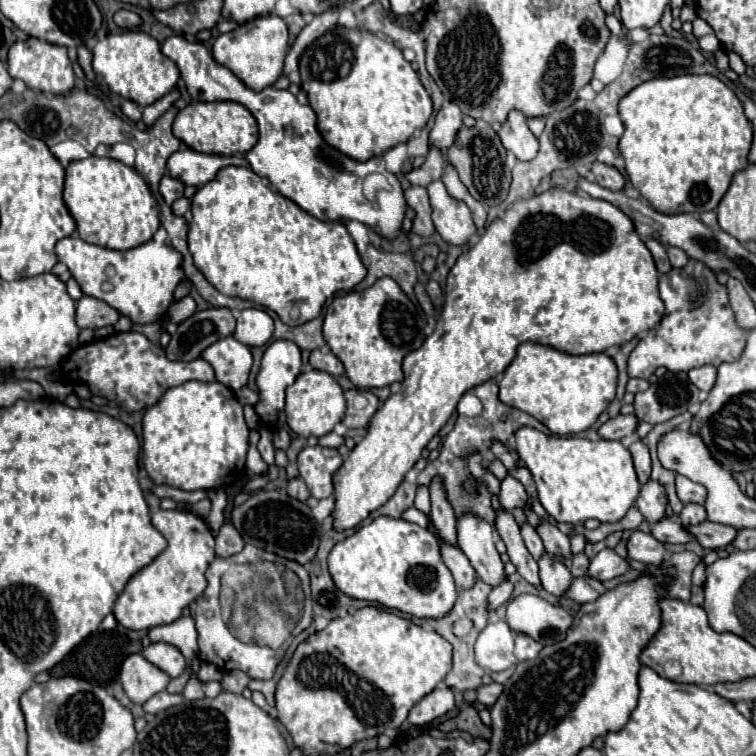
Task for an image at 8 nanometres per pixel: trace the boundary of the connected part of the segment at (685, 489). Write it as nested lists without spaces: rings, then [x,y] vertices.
[[[677,476],[677,496],[681,498],[683,504],[687,502],[695,502],[695,504],[703,504],[707,490],[701,484],[695,484],[691,480],[687,480],[685,476]]]

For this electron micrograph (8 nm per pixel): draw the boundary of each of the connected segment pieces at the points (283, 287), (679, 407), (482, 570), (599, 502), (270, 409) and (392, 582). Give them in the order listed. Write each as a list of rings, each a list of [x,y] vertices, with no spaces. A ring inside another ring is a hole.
[[[227,166],[227,168],[221,168],[211,182],[207,182],[205,186],[201,186],[201,188],[197,190],[197,194],[193,196],[191,204],[193,204],[193,208],[191,208],[193,218],[191,218],[191,222],[189,222],[189,252],[191,252],[191,256],[193,256],[195,266],[201,270],[201,274],[203,274],[219,292],[223,292],[223,294],[227,294],[227,296],[235,296],[235,298],[243,298],[243,300],[257,302],[257,304],[261,304],[261,306],[277,312],[279,318],[281,318],[283,322],[287,322],[287,326],[299,326],[299,324],[303,324],[303,322],[307,322],[307,320],[317,318],[317,316],[321,314],[321,308],[323,308],[323,304],[325,304],[327,298],[331,298],[335,292],[351,290],[351,288],[357,286],[357,284],[365,278],[365,274],[367,274],[367,270],[365,270],[365,266],[363,266],[363,262],[361,262],[361,258],[359,258],[359,252],[357,252],[357,248],[355,248],[355,242],[349,238],[349,234],[347,234],[347,230],[345,230],[345,224],[341,224],[341,222],[321,222],[321,220],[313,218],[311,214],[307,214],[305,210],[301,210],[293,200],[289,200],[289,198],[273,192],[271,186],[267,184],[267,180],[261,178],[261,176],[257,176],[251,168],[243,168],[243,166]]]
[[[667,372],[649,390],[635,394],[635,416],[649,424],[667,422],[695,404],[697,394],[699,390],[687,380],[685,372]]]
[[[471,514],[457,520],[457,540],[463,554],[469,558],[477,576],[489,584],[499,586],[505,576],[505,566],[495,548],[495,530],[485,520]]]
[[[592,426],[580,436],[549,436],[535,428],[515,432],[517,454],[527,464],[537,482],[539,500],[557,522],[579,524],[589,518],[599,522],[619,522],[635,504],[641,486],[637,482],[631,454],[619,440],[605,440]]]
[[[273,340],[261,360],[257,374],[259,404],[255,412],[265,424],[275,424],[277,412],[285,406],[285,388],[291,386],[301,372],[301,350],[291,340]]]
[[[379,516],[361,526],[355,534],[333,546],[327,563],[335,586],[347,592],[347,596],[379,602],[417,618],[447,616],[459,594],[449,568],[443,564],[437,536],[403,518]]]

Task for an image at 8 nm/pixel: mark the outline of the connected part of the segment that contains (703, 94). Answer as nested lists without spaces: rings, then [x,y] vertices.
[[[687,74],[647,80],[621,98],[619,116],[625,126],[625,132],[619,140],[619,152],[625,158],[629,180],[639,190],[639,194],[663,214],[701,214],[715,210],[731,186],[735,172],[747,168],[747,154],[753,142],[753,126],[747,120],[743,104],[737,100],[735,92],[715,76]]]

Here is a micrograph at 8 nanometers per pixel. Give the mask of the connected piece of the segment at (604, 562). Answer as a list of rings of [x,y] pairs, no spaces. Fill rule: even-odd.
[[[603,550],[603,552],[599,552],[599,554],[591,560],[591,564],[589,564],[589,576],[591,576],[591,578],[597,578],[597,580],[601,580],[601,582],[613,580],[613,578],[625,574],[627,570],[629,570],[627,562],[625,562],[621,556],[617,556],[613,550]]]

